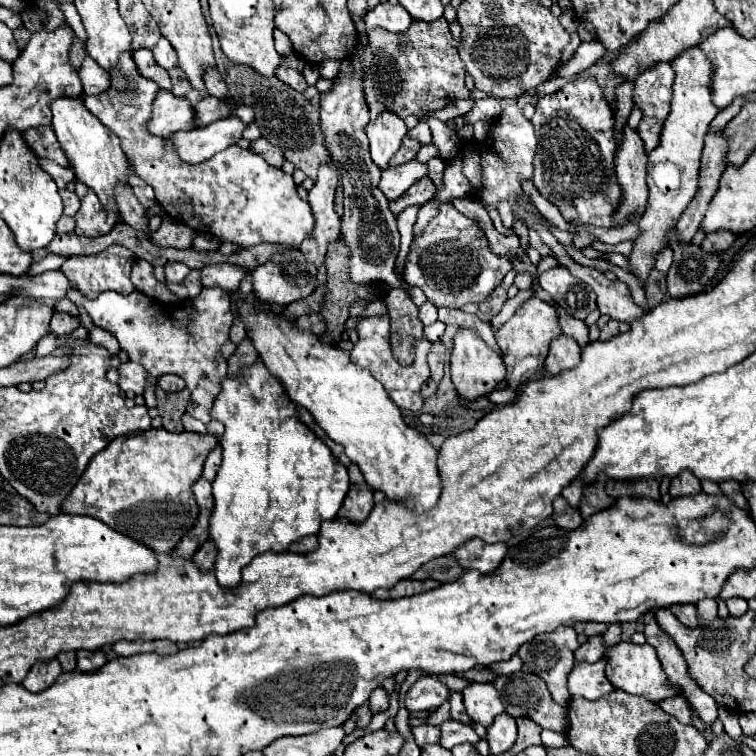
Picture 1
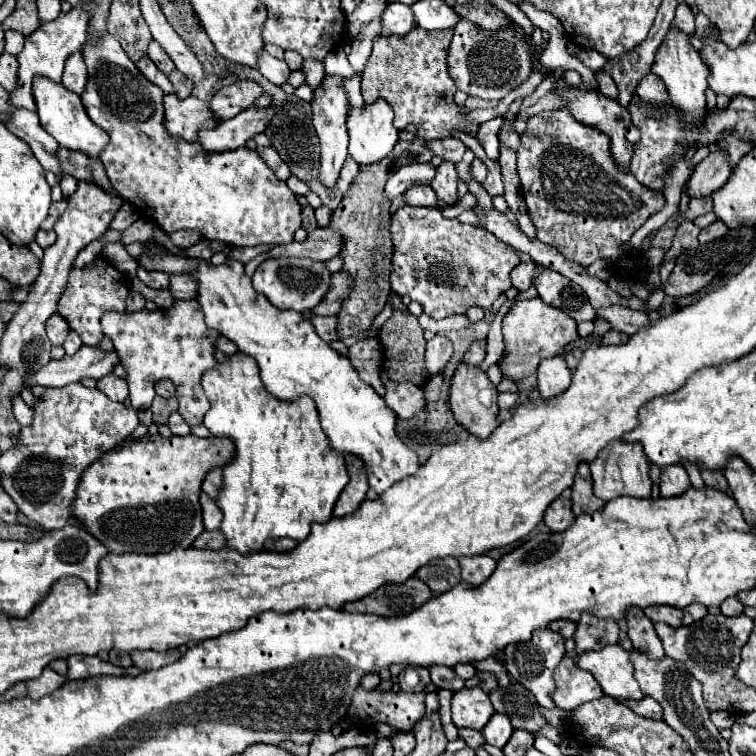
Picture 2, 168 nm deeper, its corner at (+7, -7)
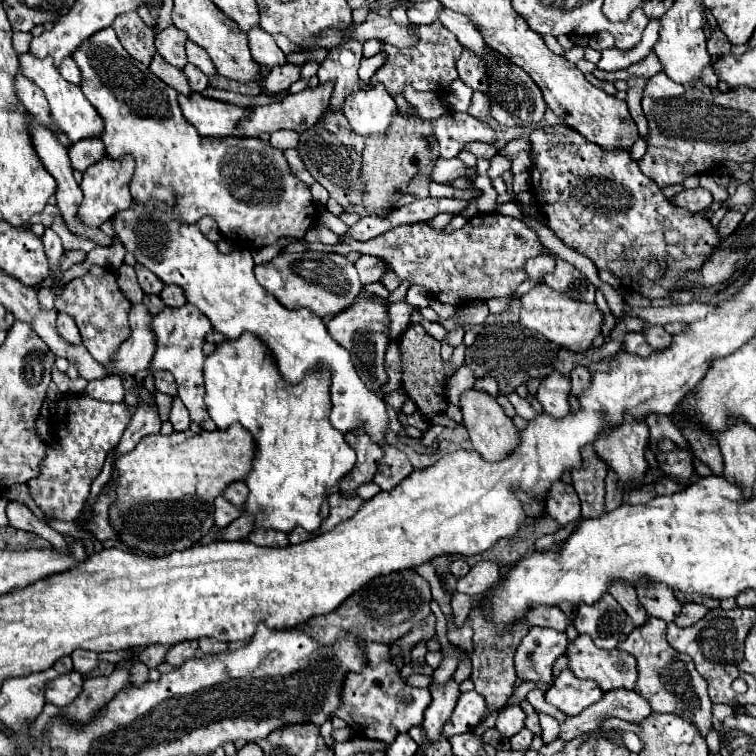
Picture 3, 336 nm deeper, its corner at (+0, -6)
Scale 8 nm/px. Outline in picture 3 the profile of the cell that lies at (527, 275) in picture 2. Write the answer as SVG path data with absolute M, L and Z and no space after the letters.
M541 254L541 256L537 256L537 258L527 260L525 270L527 270L529 278L539 278L539 280L543 280L543 276L555 268L555 260L557 260L557 258L551 256L551 254Z

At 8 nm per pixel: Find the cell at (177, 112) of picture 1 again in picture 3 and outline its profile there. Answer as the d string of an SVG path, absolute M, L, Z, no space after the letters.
M197 92L179 96L183 116L201 132L201 136L229 136L249 114L247 108L205 98Z

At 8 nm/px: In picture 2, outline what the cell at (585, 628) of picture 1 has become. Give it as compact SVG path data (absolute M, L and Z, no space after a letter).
M554 621L550 625L550 629L560 633L564 639L572 639L574 633L576 633L576 623L572 623L572 621Z

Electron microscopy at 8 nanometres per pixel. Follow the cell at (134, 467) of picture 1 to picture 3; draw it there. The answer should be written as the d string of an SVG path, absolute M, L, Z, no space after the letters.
M241 424L199 434L173 432L169 436L147 436L131 452L115 460L117 502L109 510L111 524L123 544L155 556L191 548L215 524L213 500L231 482L247 478L253 458L253 436Z

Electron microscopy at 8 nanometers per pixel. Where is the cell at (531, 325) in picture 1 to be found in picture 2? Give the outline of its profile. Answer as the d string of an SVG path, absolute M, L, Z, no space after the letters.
M536 297L512 305L512 309L502 321L502 335L504 335L504 355L498 365L504 377L512 381L520 381L536 373L540 359L560 355L564 347L578 337L578 331L576 331L576 321L572 321L572 317L560 313L560 309L552 309L550 305L544 305L544 301Z

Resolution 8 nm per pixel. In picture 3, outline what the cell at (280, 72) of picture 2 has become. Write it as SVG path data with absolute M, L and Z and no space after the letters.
M253 26L249 32L249 48L253 54L253 60L263 68L275 68L285 64L285 54L275 44L273 36L267 34L261 26Z

